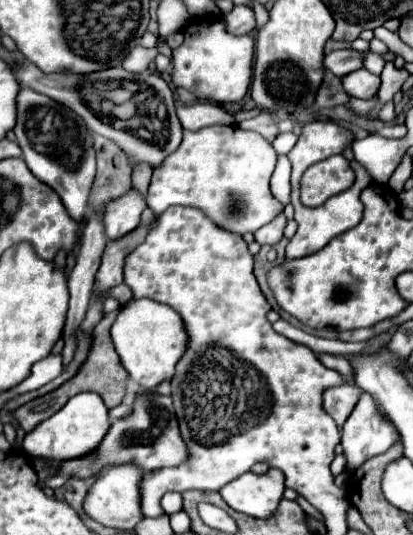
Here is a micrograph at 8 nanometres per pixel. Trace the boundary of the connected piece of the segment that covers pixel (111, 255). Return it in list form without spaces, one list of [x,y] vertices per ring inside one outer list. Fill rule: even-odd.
[[[149,223],[149,227],[139,225],[137,231],[127,233],[123,239],[107,241],[107,247],[101,257],[101,267],[95,275],[95,299],[101,295],[99,291],[123,283],[123,261],[125,261],[127,253],[133,251],[137,245],[141,245],[153,227],[155,227],[155,223]]]

